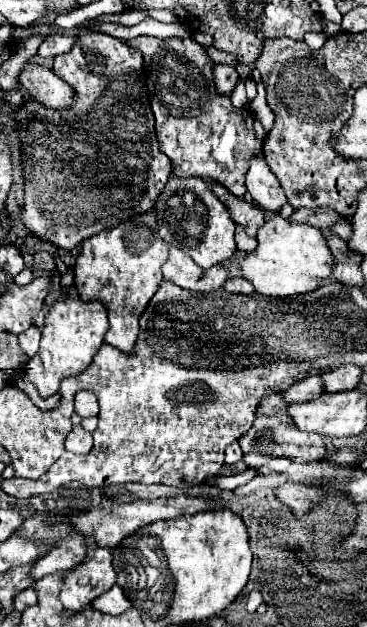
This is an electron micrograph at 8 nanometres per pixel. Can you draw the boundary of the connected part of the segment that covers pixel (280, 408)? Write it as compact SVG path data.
M270 394L270 396L266 396L266 398L262 400L262 404L260 404L260 408L258 408L258 414L274 416L274 418L278 418L278 420L282 420L282 422L290 422L290 416L288 416L288 412L286 412L288 406L290 406L290 404L284 402L280 394Z

